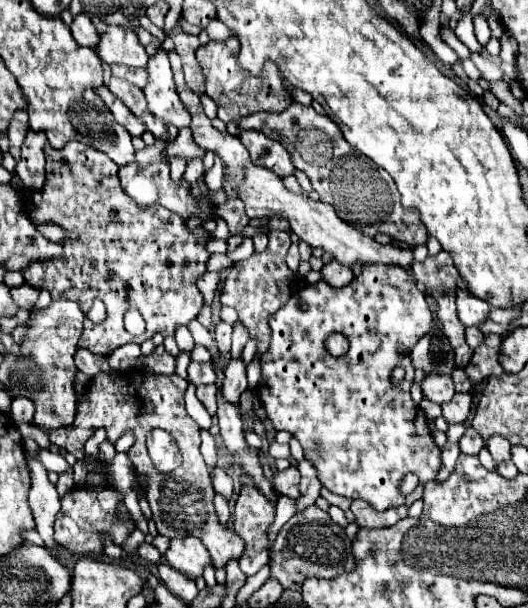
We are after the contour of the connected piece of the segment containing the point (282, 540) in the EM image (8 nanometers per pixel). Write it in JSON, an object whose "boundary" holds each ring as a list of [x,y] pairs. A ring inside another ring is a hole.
{"boundary":[[[317,506],[305,508],[303,512],[289,518],[289,522],[279,530],[275,544],[271,548],[271,576],[281,582],[285,590],[301,592],[301,584],[305,578],[335,578],[341,572],[353,568],[351,542],[345,536],[343,528],[339,528],[327,512]]]}

